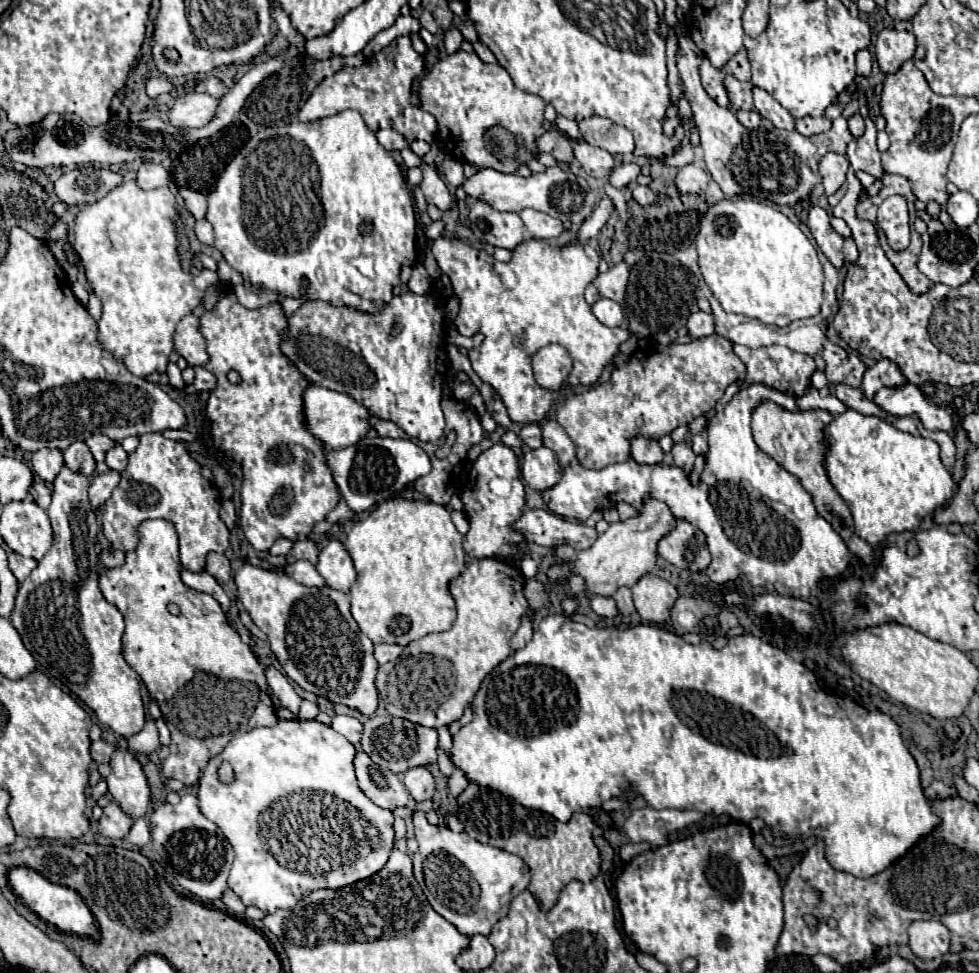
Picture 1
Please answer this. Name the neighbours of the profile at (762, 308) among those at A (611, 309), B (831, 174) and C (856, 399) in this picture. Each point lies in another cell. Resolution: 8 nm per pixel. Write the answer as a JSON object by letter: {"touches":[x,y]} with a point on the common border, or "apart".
{"A":"apart","B":"apart","C":"apart"}

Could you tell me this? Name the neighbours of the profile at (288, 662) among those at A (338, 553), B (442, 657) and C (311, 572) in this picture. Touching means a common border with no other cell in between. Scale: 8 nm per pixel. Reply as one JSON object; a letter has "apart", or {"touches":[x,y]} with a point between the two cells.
{"A":{"touches":[336,589]},"B":{"touches":[375,684]},"C":{"touches":[297,581]}}

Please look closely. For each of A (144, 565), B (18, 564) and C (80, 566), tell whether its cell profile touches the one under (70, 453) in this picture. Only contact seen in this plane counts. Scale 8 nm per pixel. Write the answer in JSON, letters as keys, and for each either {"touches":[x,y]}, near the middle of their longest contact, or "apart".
{"A":"apart","B":"apart","C":{"touches":[78,471]}}

